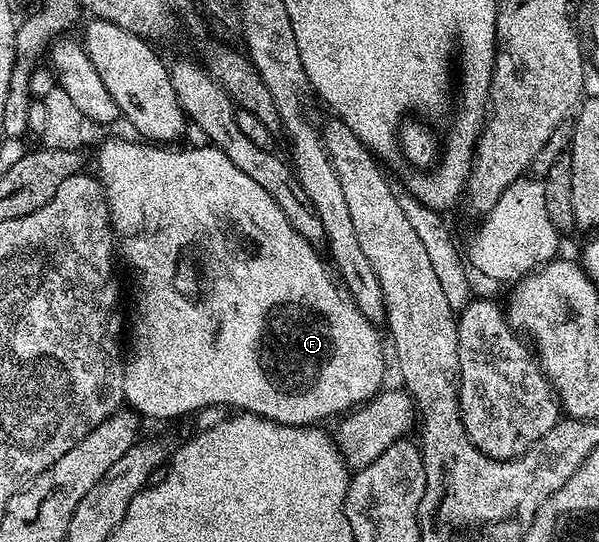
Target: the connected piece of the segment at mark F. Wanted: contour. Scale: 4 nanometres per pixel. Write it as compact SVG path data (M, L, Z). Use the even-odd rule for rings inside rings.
M106 140L98 148L98 172L96 171L96 179L102 186L102 192L106 195L106 205L110 211L110 226L114 229L116 237L116 248L126 259L128 267L134 271L134 284L138 287L138 313L134 316L134 329L128 332L128 355L124 360L122 377L124 378L124 400L133 411L137 412L139 417L150 420L174 420L177 416L189 417L196 414L202 408L208 406L224 406L228 410L241 410L243 413L252 416L263 416L277 424L297 424L299 426L314 426L319 422L326 422L329 416L341 417L343 414L358 408L366 401L373 399L375 395L382 391L384 383L382 379L386 376L386 356L382 353L382 340L378 337L379 329L371 324L368 318L357 309L356 302L353 301L349 293L341 283L336 279L335 273L328 267L327 261L318 257L319 249L313 244L309 244L302 235L296 230L292 230L292 222L288 222L288 218L284 218L284 210L280 210L280 206L276 206L276 198L272 198L272 194L268 194L268 190L264 190L264 186L260 186L257 182L252 182L252 178L248 178L248 174L244 174L244 170L240 170L240 166L232 166L232 162L228 162L228 154L224 154L218 148L213 146L205 146L206 148L186 148L183 152L173 152L170 146L155 146L150 142L139 142L134 140Z

